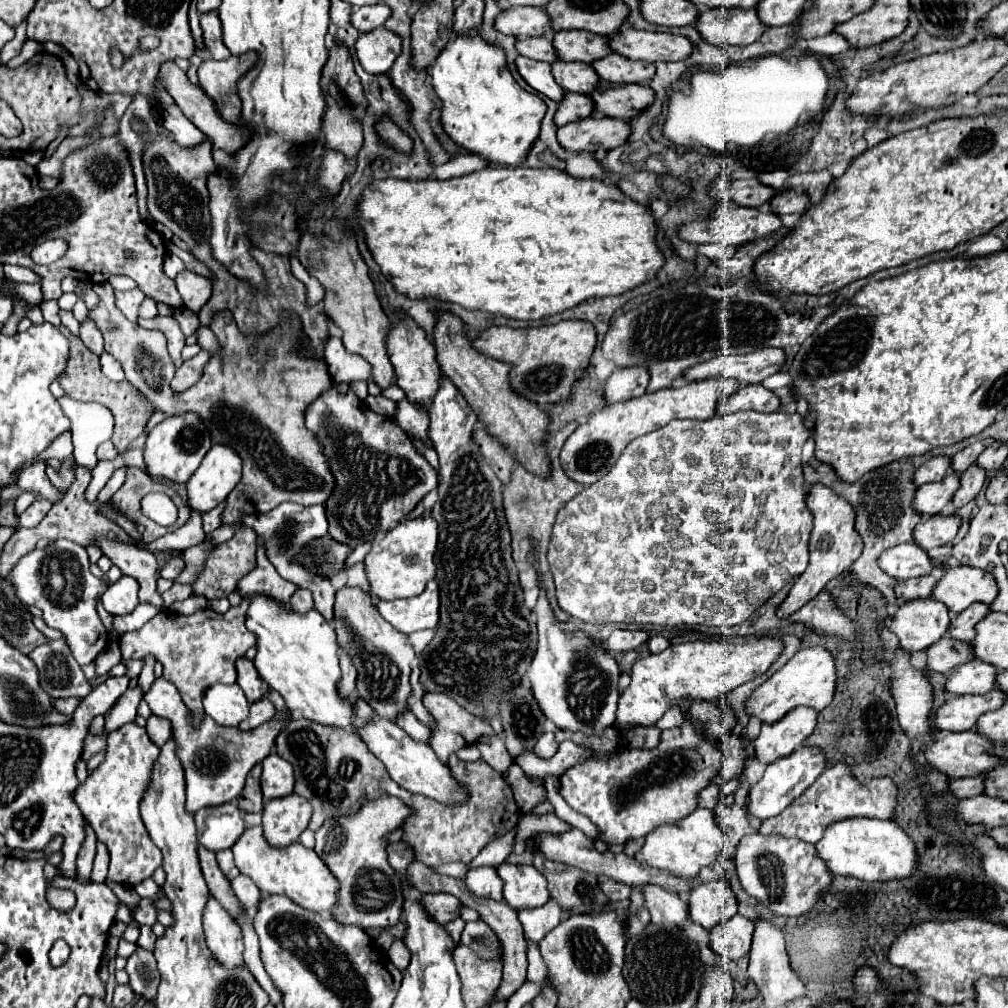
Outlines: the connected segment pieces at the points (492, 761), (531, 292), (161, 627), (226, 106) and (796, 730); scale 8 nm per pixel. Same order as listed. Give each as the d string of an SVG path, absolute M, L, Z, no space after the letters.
M482 736L476 742L476 746L478 746L480 754L482 754L482 760L486 760L498 772L504 772L512 764L512 758L510 758L502 738L498 738L498 736Z
M490 166L476 172L470 172L466 176L450 178L450 180L396 180L396 178L384 178L374 180L366 186L366 190L360 194L358 200L358 220L360 228L366 238L366 246L372 252L374 262L380 266L380 272L392 282L394 290L408 296L410 300L428 300L436 298L450 304L460 304L466 310L482 310L492 314L502 314L506 318L514 320L540 320L544 316L552 316L558 312L564 312L568 308L574 308L576 304L588 300L588 298L602 298L602 296L616 296L626 290L632 290L640 286L646 280L652 280L656 272L664 264L664 256L656 246L656 224L648 208L632 198L628 198L618 186L606 186L598 178L580 180L574 176L568 176L562 170L556 168L526 168L526 166Z
M250 596L242 600L240 606L230 608L226 614L204 608L190 616L160 612L148 620L140 630L128 632L119 639L119 648L124 660L135 660L144 656L154 656L164 666L164 678L174 682L180 690L184 704L192 710L192 720L198 722L202 716L202 694L214 684L234 684L236 682L236 660L254 646L256 638L246 630L246 610Z
M246 52L242 56L230 56L228 60L204 60L198 68L200 88L208 98L212 98L216 112L230 124L238 124L240 102L236 96L236 78L246 74L246 70L254 64L256 54Z
M802 706L792 714L786 714L786 718L782 718L782 722L776 722L774 726L762 724L758 738L752 742L756 760L762 764L772 764L774 760L798 750L802 742L812 734L816 716L816 710Z

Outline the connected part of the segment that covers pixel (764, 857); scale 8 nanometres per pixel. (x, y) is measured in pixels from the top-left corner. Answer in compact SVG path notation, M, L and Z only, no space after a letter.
M758 832L746 836L738 844L734 864L742 888L778 916L802 916L810 912L818 894L828 888L832 880L832 874L814 854L812 844L798 842L794 838L764 836Z

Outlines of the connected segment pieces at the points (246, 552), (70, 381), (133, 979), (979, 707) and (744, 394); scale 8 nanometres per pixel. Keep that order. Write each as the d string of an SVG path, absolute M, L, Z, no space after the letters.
M248 526L238 528L238 532L224 544L218 544L212 548L208 564L204 568L204 572L198 576L198 580L192 584L192 594L194 596L204 596L206 600L214 600L214 598L226 598L238 584L240 578L244 578L250 570L256 567L256 550L257 538L254 530L248 530Z
M60 328L66 338L70 338L70 362L66 368L66 374L62 374L62 388L66 390L66 396L82 402L100 402L104 404L114 417L114 431L111 438L112 443L119 452L124 452L129 444L135 440L144 430L144 427L150 420L150 402L146 398L140 398L138 392L134 392L134 386L128 382L112 382L108 380L98 364L98 356L90 352L80 338L72 336L66 328Z
M137 946L136 951L127 959L126 972L130 974L130 986L146 1000L152 1000L160 984L156 958L152 951Z
M998 688L978 696L954 696L936 710L934 726L944 732L972 730L974 722L978 720L978 714L998 710L998 706L1002 706L1004 700L1006 694L1002 694Z
M762 384L758 386L742 386L738 388L726 402L718 400L716 414L734 414L740 410L754 410L754 412L776 412L780 408L778 398L766 390Z

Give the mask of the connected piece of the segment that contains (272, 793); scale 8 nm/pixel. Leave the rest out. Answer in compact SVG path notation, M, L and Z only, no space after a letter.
M270 754L262 760L262 792L264 800L284 798L294 792L294 770L290 762L278 754Z

